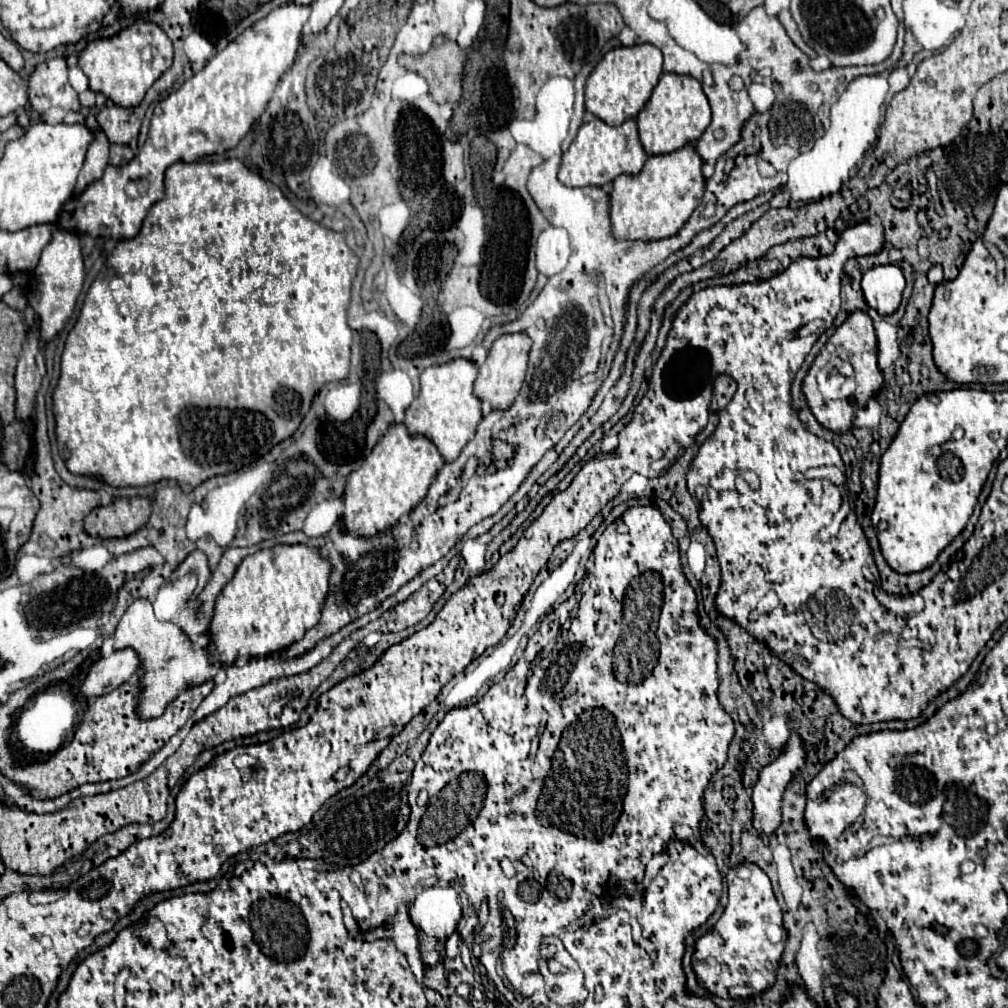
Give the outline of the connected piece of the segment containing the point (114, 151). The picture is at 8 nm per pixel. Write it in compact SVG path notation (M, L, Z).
M110 144L110 164L124 164L134 156L134 152L124 144Z

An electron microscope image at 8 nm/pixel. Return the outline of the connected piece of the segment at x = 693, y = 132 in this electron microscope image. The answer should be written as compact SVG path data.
M664 74L656 84L646 108L638 114L638 134L648 156L676 152L688 144L696 144L710 124L710 104L698 80L690 76Z

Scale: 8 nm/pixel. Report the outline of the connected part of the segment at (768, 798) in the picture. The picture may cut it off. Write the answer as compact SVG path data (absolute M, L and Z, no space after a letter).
M790 732L790 738L788 738L782 754L774 762L770 762L768 766L762 768L762 772L758 776L758 782L754 786L754 792L752 792L752 804L754 804L752 824L754 824L754 828L758 830L760 836L764 836L764 834L772 836L778 830L778 826L782 824L782 796L784 796L784 790L792 782L794 774L804 768L804 764L806 764L804 740L802 740L802 736L798 736L798 732Z

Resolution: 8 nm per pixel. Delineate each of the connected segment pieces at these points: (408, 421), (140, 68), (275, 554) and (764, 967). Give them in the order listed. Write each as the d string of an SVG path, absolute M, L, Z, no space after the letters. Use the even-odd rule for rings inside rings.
M462 358L456 360L456 362L444 364L444 366L426 368L422 372L422 376L420 376L420 384L422 384L420 394L418 394L416 402L412 402L412 406L416 404L418 410L406 410L404 426L408 428L410 436L418 436L420 434L420 436L432 440L436 444L440 456L444 458L444 462L454 462L458 458L462 448L474 438L476 426L482 420L480 400L472 392L474 380L476 380L474 362L462 360ZM420 408L422 408L422 414L420 414Z
M136 18L134 24L120 30L110 38L96 38L80 52L78 68L88 76L90 90L104 94L116 106L134 108L142 102L146 90L172 66L172 42L166 32L144 18Z
M302 544L276 546L246 556L238 572L222 588L210 620L210 664L224 666L238 660L262 658L284 652L318 624L322 600L328 592L330 564L316 548Z
M740 864L732 868L726 876L728 884L728 906L724 914L708 932L696 942L696 952L692 956L692 966L698 980L712 994L728 994L730 986L750 986L754 994L770 988L774 984L774 974L782 948L786 942L786 932L782 928L782 912L772 894L768 876L754 864ZM770 926L780 928L780 940L770 940Z

